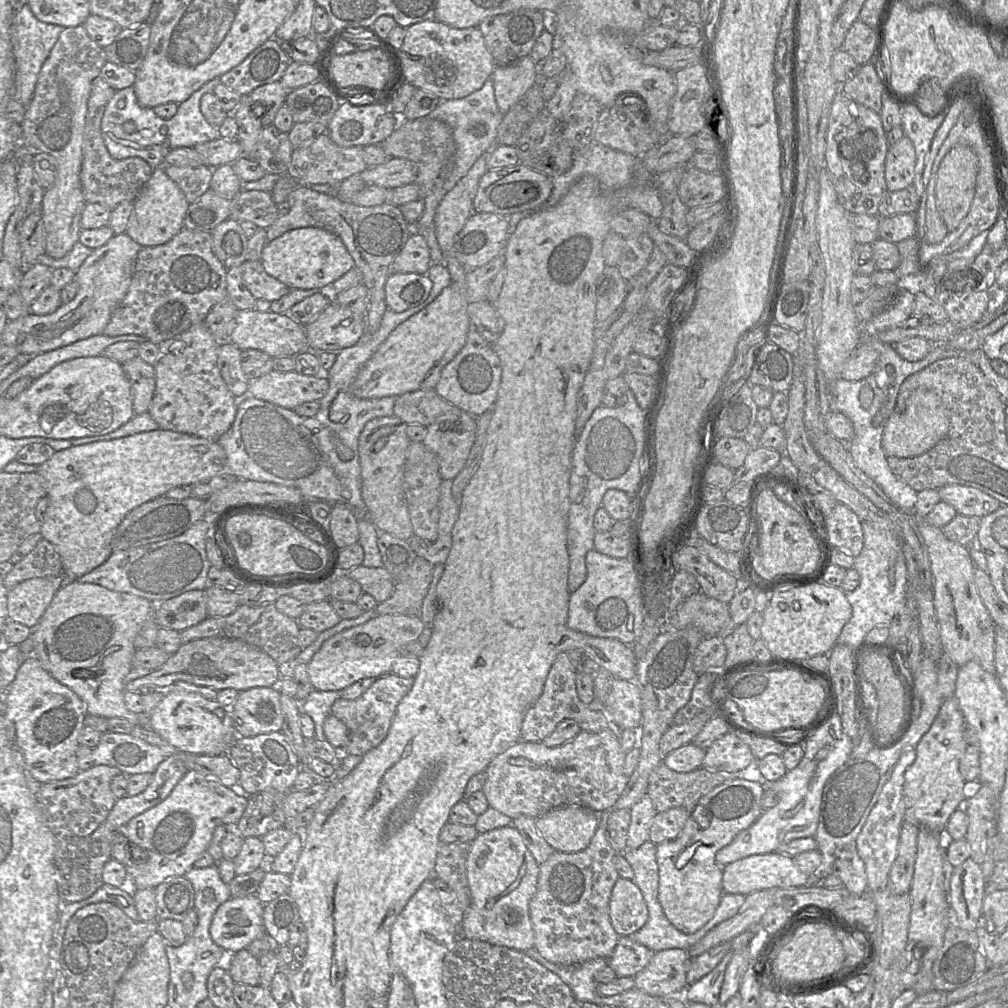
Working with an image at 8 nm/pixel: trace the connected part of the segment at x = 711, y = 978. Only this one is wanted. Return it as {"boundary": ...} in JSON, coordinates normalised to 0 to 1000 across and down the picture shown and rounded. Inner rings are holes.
{"boundary":[[[722,944],[707,962],[689,975],[683,977],[678,985],[681,995],[692,994],[706,999],[713,998],[714,981],[726,946],[727,944]]]}

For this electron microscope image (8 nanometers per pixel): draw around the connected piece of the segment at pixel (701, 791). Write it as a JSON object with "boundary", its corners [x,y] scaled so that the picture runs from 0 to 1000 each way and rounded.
{"boundary":[[[657,756],[645,768],[641,788],[652,806],[679,801],[685,808],[695,791],[715,778],[738,771],[737,767],[705,766],[698,761],[674,767]]]}

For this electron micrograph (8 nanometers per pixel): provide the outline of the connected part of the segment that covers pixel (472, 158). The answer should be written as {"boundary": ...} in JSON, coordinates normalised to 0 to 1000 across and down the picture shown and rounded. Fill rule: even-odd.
{"boundary":[[[484,76],[475,89],[460,97],[438,99],[434,107],[424,115],[427,118],[440,121],[448,128],[452,150],[447,162],[443,164],[443,168],[441,167],[441,179],[439,182],[438,178],[438,186],[431,186],[428,191],[420,197],[422,206],[415,218],[416,233],[418,233],[418,228],[431,226],[432,210],[439,195],[463,173],[465,168],[480,151],[494,144],[492,141],[493,127],[500,113],[496,111],[491,99],[488,76]]]}

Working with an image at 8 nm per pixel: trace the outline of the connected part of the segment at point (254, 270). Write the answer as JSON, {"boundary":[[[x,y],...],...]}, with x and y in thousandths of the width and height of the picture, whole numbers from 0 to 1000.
{"boundary":[[[258,258],[243,259],[240,262],[241,280],[254,297],[263,297],[268,300],[284,293],[288,286],[267,273]]]}

